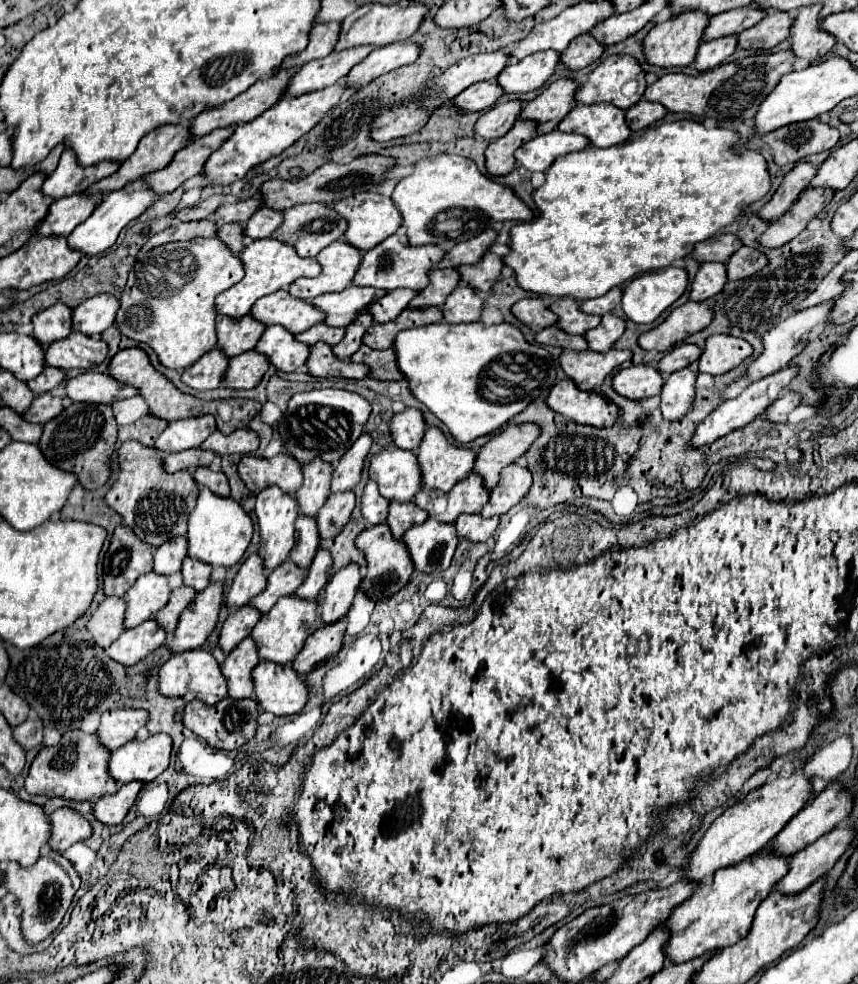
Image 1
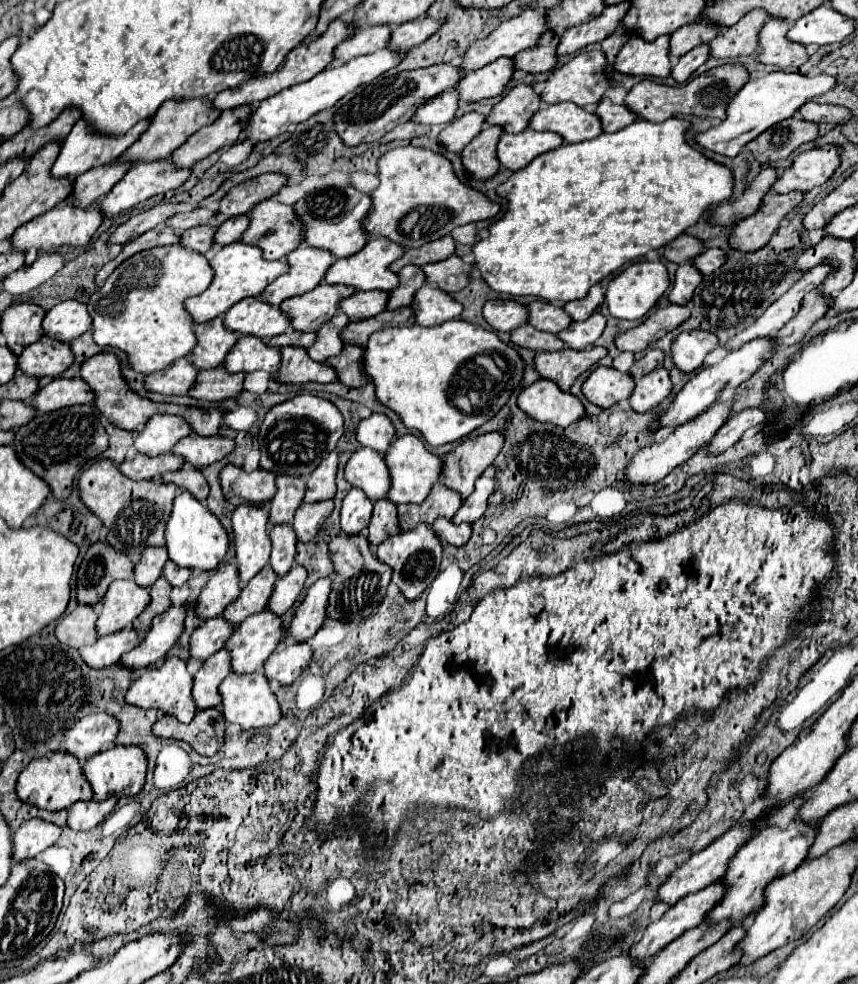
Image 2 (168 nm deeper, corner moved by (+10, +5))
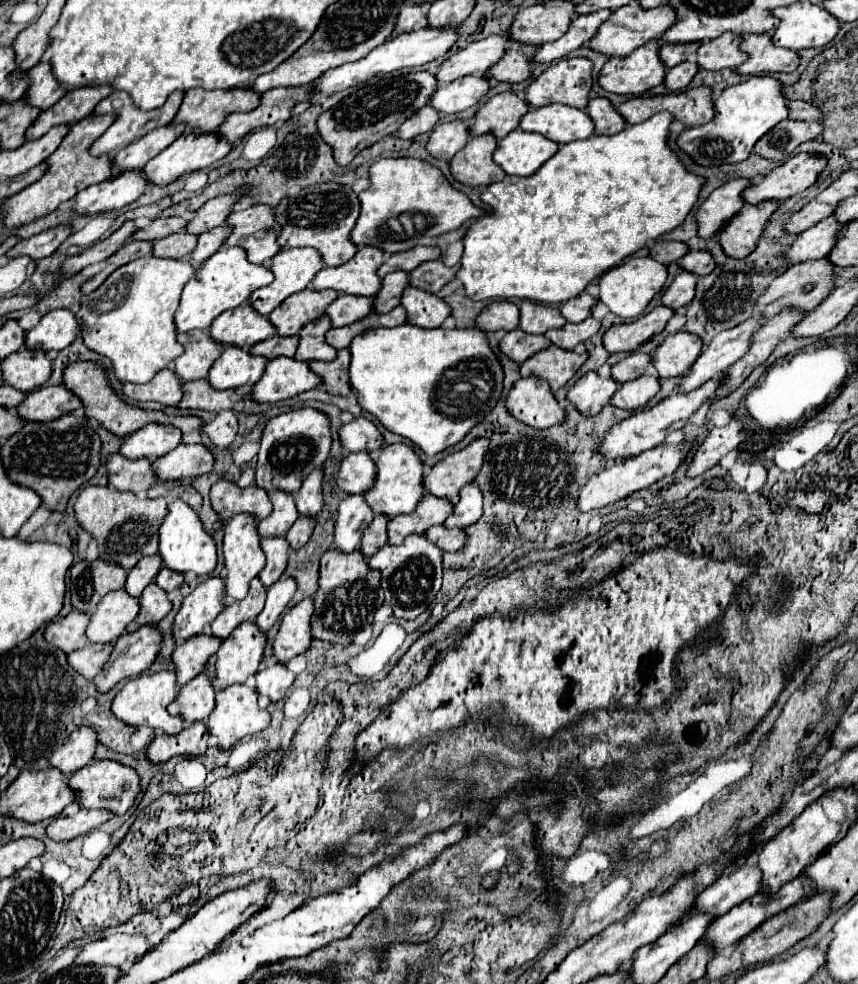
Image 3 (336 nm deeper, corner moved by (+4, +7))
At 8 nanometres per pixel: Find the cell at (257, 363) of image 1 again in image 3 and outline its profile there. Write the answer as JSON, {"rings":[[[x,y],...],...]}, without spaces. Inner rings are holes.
{"rings":[[[206,380],[186,382],[182,386],[182,400],[178,408],[182,410],[206,410],[206,412],[220,412],[220,410],[234,410],[240,402],[240,394],[236,390],[214,390]]]}

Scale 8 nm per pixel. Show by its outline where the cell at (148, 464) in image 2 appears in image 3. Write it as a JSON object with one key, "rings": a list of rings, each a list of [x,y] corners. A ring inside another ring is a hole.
{"rings":[[[120,454],[108,456],[108,486],[136,494],[142,490],[146,492],[154,484],[156,480],[154,480],[150,462],[146,458],[126,460]]]}

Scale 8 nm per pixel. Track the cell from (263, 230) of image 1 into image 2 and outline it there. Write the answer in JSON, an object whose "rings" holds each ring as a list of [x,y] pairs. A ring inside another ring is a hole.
{"rings":[[[244,214],[244,216],[232,216],[232,220],[226,220],[218,228],[218,232],[214,236],[214,242],[222,244],[222,246],[238,242],[242,232],[244,232],[244,228],[248,228],[248,214]]]}

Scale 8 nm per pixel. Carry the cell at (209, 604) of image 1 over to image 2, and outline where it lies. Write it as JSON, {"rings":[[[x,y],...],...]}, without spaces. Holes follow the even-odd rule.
{"rings":[[[180,604],[180,606],[170,606],[168,612],[156,616],[150,632],[142,638],[140,646],[128,652],[120,662],[128,664],[126,668],[144,668],[162,660],[166,652],[182,636],[186,612],[188,612],[188,606]]]}

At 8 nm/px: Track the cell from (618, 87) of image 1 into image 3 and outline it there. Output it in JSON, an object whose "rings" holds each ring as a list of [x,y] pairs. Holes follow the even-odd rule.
{"rings":[[[586,58],[560,60],[548,66],[524,90],[526,102],[534,108],[546,104],[570,104],[572,108],[586,108],[588,92],[592,88],[592,62]]]}

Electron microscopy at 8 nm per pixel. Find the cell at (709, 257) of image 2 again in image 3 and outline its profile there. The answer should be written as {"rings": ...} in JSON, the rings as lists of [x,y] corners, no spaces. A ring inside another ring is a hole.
{"rings":[[[686,252],[678,260],[678,268],[696,276],[706,276],[710,274],[710,270],[714,270],[714,258],[708,252]]]}

